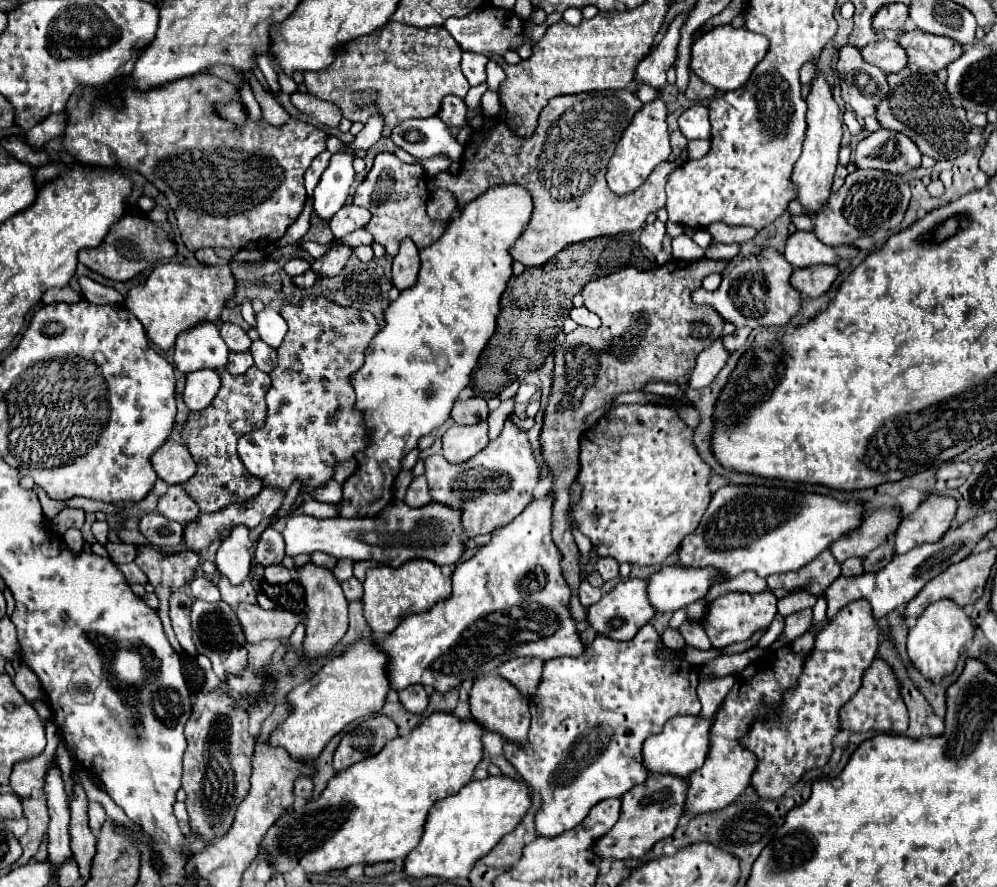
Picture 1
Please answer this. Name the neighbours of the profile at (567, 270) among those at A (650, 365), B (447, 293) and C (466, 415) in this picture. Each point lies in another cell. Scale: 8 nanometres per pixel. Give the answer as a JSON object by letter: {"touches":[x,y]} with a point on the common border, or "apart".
{"A":{"touches":[618,270]},"B":{"touches":[494,329]},"C":{"touches":[481,397]}}

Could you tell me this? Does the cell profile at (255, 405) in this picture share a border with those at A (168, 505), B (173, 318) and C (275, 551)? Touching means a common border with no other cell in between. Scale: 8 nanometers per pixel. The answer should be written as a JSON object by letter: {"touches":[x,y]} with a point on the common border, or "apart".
{"A":{"touches":[191,497]},"B":"apart","C":"apart"}

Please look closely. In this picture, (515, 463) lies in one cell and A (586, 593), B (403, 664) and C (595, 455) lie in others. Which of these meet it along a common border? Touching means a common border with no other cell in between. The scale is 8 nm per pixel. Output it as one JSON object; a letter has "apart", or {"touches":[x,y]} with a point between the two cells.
{"A":"apart","B":{"touches":[517,515]},"C":"apart"}

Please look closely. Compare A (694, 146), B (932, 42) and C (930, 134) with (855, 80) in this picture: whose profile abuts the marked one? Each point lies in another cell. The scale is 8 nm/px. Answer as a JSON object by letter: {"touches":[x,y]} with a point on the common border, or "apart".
{"A":"apart","B":"apart","C":{"touches":[885,95]}}

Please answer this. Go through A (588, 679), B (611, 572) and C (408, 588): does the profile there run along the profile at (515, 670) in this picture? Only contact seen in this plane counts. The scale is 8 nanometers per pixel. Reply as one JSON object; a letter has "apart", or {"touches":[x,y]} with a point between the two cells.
{"A":{"touches":[540,680]},"B":"apart","C":"apart"}

